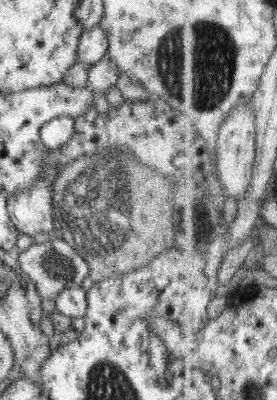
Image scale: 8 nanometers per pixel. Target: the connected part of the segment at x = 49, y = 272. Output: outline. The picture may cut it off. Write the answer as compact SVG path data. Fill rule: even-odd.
M52 237L49 242L43 244L31 244L25 252L18 254L18 268L27 278L33 280L36 291L43 298L55 298L63 289L69 289L73 285L81 286L81 282L87 278L90 268L76 250L73 250L63 239Z

